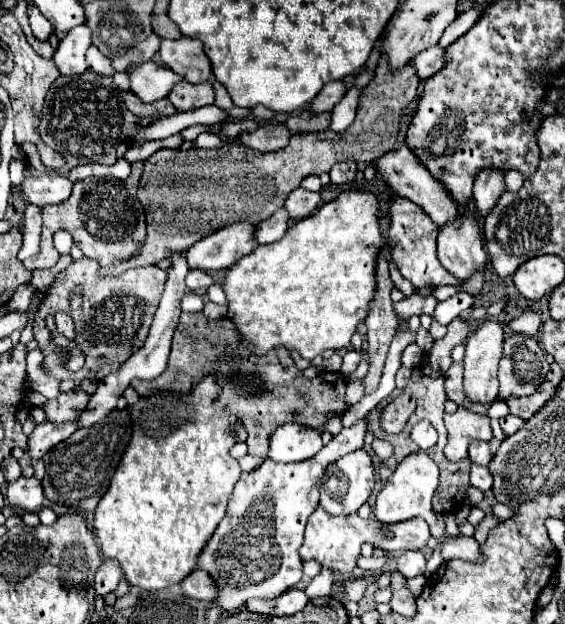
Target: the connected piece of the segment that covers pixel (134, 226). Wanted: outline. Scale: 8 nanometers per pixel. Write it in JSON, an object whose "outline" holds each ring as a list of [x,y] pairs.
{"outline":[[[142,161],[132,163],[132,173],[124,181],[118,181],[114,177],[92,177],[92,179],[74,183],[70,199],[66,199],[66,203],[50,205],[50,217],[46,215],[44,219],[44,223],[50,225],[50,243],[40,243],[40,253],[26,259],[24,265],[30,271],[50,269],[56,265],[58,251],[52,245],[52,235],[58,229],[64,229],[70,235],[74,235],[84,255],[96,259],[102,267],[110,267],[116,261],[134,257],[134,253],[144,245],[144,239],[146,239],[144,209],[136,197],[142,167],[144,167]]]}

